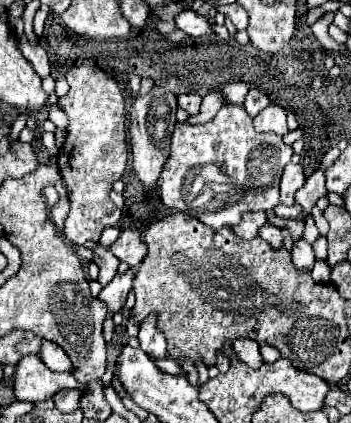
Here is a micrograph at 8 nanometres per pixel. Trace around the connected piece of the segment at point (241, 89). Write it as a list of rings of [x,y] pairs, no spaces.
[[[230,82],[222,88],[222,94],[226,96],[226,104],[244,104],[248,90],[250,88],[244,82]]]

